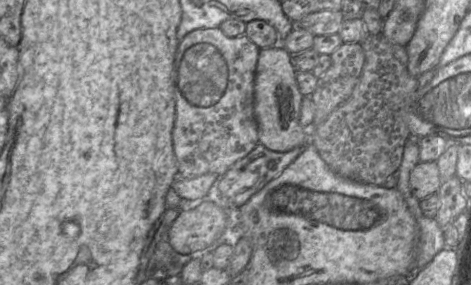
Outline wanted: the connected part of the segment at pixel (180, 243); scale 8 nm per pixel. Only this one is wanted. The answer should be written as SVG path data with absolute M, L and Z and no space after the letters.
M212 201L179 211L167 236L169 244L179 253L191 253L213 247L226 227L225 211Z

